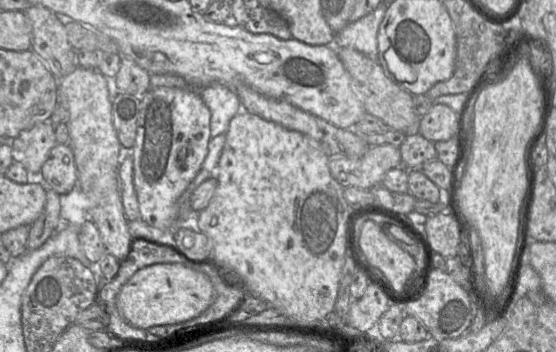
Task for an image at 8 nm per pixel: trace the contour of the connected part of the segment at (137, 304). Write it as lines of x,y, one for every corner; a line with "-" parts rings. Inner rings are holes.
154,264
138,270
121,288
117,307
122,317
133,327
176,324
191,320
213,303
212,279
182,264

